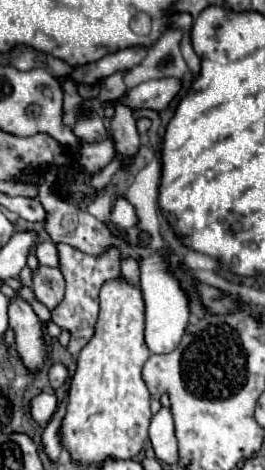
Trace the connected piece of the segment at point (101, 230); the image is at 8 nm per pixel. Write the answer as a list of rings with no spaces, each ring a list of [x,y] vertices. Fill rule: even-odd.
[[[51,167],[45,173],[45,182],[39,184],[39,202],[41,202],[43,208],[47,210],[45,232],[49,234],[49,238],[51,238],[55,244],[65,242],[65,244],[69,244],[69,246],[73,246],[73,248],[77,248],[77,250],[81,250],[81,252],[85,252],[85,254],[103,254],[111,244],[115,244],[115,246],[119,246],[121,256],[133,256],[135,260],[141,258],[137,248],[129,246],[129,244],[127,244],[125,240],[121,240],[121,238],[115,238],[115,236],[111,234],[111,230],[109,230],[103,222],[99,222],[95,216],[91,216],[87,210],[81,210],[81,208],[73,206],[71,202],[63,200],[61,196],[55,196],[55,194],[51,192],[51,186],[53,186],[56,180],[57,170]],[[77,216],[79,216],[79,220],[77,220]]]

